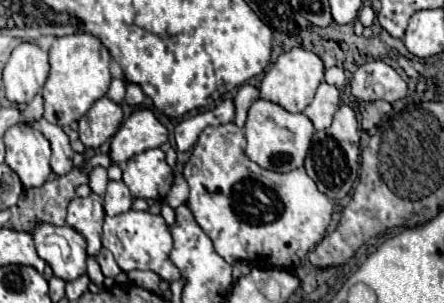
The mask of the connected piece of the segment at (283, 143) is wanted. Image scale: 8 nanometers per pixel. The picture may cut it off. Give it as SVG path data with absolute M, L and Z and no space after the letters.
M258 99L252 103L248 111L248 119L244 125L246 135L246 155L250 161L260 165L262 169L276 171L276 173L288 173L298 167L302 167L306 151L310 147L314 125L312 121L302 113L288 113L276 103Z

